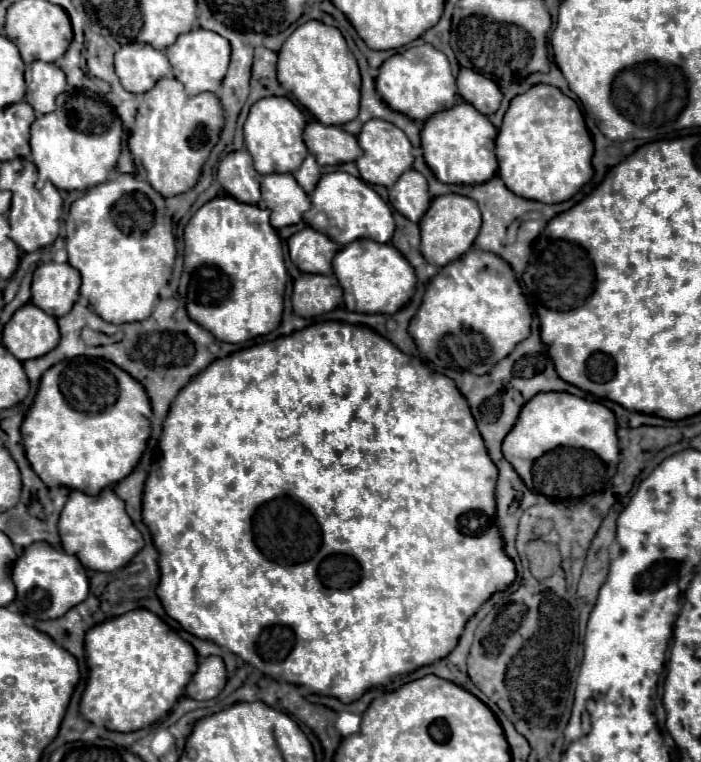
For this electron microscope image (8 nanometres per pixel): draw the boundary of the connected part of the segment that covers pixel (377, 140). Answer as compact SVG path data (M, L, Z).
M369 120L363 130L357 136L359 146L363 150L363 154L357 158L357 168L361 178L367 184L377 184L377 186L393 186L397 182L397 178L405 172L411 170L413 164L413 154L411 154L411 142L407 140L405 132L399 130L397 126L393 126L391 122L385 120Z

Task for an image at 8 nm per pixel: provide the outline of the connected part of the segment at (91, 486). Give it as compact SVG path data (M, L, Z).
M73 358L51 366L39 382L33 406L29 408L23 426L23 446L35 474L47 486L67 486L85 494L99 494L105 486L129 476L137 466L149 434L151 434L151 404L139 380L103 358Z

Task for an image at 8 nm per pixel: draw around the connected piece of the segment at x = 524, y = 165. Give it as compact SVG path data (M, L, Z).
M535 84L511 100L495 140L499 178L505 186L529 200L557 204L569 200L593 176L593 140L579 106L559 88Z

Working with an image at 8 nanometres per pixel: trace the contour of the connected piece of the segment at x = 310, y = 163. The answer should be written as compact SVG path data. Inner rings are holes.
M307 154L305 162L301 164L301 168L295 172L295 178L299 182L299 186L307 192L307 194L313 194L313 188L317 186L319 178L321 178L321 170L313 158L313 154Z

